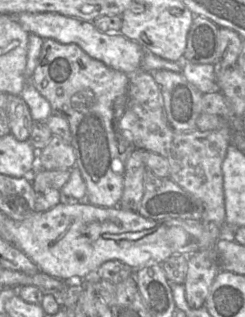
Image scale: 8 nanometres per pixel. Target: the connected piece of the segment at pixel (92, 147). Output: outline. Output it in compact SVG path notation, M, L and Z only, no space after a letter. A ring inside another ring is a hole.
M43 39L31 81L46 98L52 114L65 118L70 127L70 145L86 184L86 200L99 207L119 206L124 188L125 162L137 147L120 130L129 75L91 58L77 44Z

